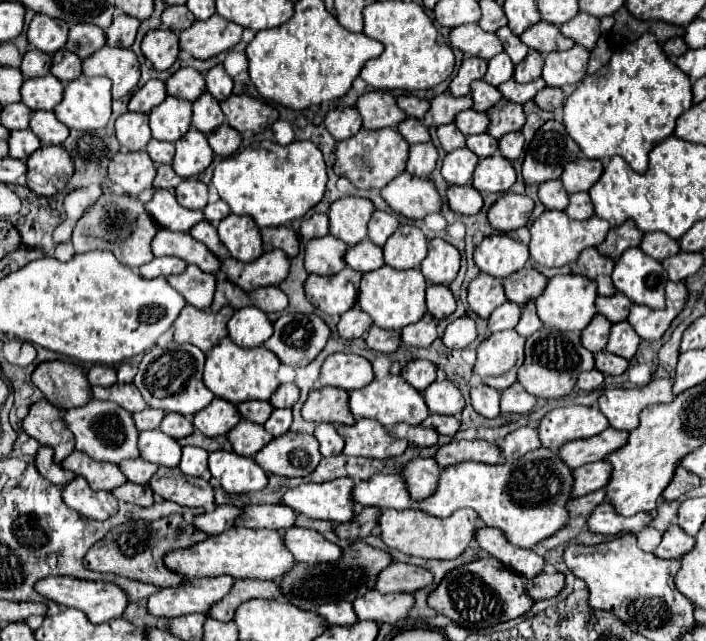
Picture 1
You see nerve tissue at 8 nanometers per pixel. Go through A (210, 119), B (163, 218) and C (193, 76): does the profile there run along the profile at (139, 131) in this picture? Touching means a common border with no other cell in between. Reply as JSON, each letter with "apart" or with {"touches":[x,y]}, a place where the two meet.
{"A":"apart","B":"apart","C":"apart"}

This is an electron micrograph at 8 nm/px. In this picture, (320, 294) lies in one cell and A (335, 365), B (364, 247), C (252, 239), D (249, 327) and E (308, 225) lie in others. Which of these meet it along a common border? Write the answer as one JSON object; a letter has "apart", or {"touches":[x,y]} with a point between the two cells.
{"A":"apart","B":{"touches":[354,269]},"C":"apart","D":"apart","E":"apart"}

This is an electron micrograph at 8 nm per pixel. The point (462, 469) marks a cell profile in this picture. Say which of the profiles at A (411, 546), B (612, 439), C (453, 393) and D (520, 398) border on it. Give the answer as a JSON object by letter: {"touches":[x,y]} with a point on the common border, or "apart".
{"A":{"touches":[448,515]},"B":{"touches":[562,461]},"C":"apart","D":"apart"}

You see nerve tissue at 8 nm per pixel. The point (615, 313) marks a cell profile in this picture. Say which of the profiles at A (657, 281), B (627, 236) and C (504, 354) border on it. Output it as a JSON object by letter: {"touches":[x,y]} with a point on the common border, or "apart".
{"A":{"touches":[625,295]},"B":"apart","C":"apart"}

